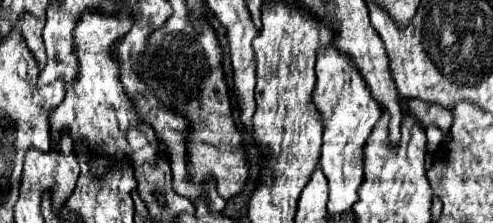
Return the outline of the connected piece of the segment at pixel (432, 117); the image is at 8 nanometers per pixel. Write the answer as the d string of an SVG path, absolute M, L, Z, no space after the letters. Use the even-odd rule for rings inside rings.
M407 100L407 112L411 112L423 126L437 124L443 136L447 136L451 124L453 124L453 114L447 112L447 108L439 108L439 104L423 104L423 100Z

